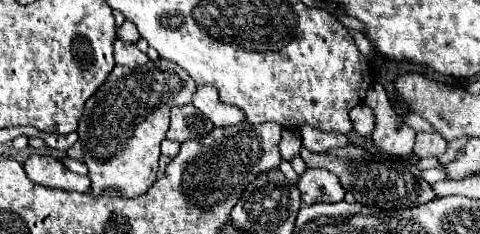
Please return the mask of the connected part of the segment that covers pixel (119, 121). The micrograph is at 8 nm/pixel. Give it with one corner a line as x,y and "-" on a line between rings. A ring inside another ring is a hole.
163,57
135,71
117,65
109,73
105,83
85,103
85,113
77,129
95,197
107,187
121,187
121,195
137,197
153,185
161,155
159,145
169,129
169,109
191,103
193,91
195,81
191,81
189,73

